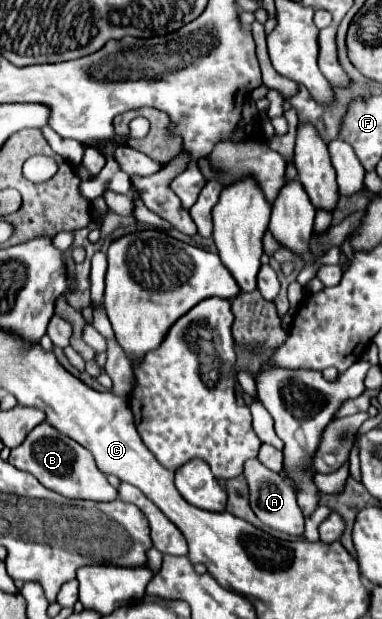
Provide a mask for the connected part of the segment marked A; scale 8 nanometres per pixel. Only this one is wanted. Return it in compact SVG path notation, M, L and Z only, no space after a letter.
M249 459L245 461L245 467L243 467L243 475L247 479L247 485L249 485L249 503L251 503L251 509L253 513L271 529L277 529L277 531L283 531L287 535L295 535L295 537L301 537L303 535L303 513L297 505L297 499L295 499L295 491L293 487L275 471L267 469L259 459Z

